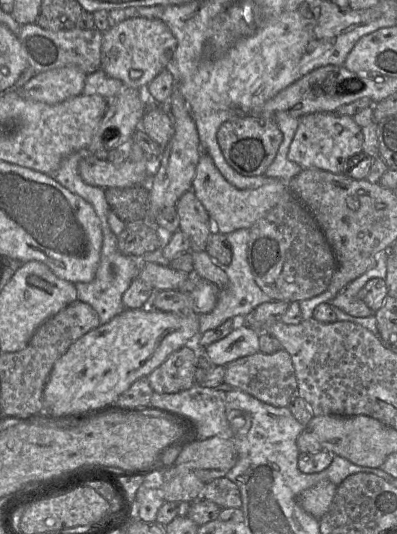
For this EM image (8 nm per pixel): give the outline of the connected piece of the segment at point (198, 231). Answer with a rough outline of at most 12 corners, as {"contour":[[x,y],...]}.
{"contour":[[192,190],[176,204],[190,251],[205,251],[213,223]]}

